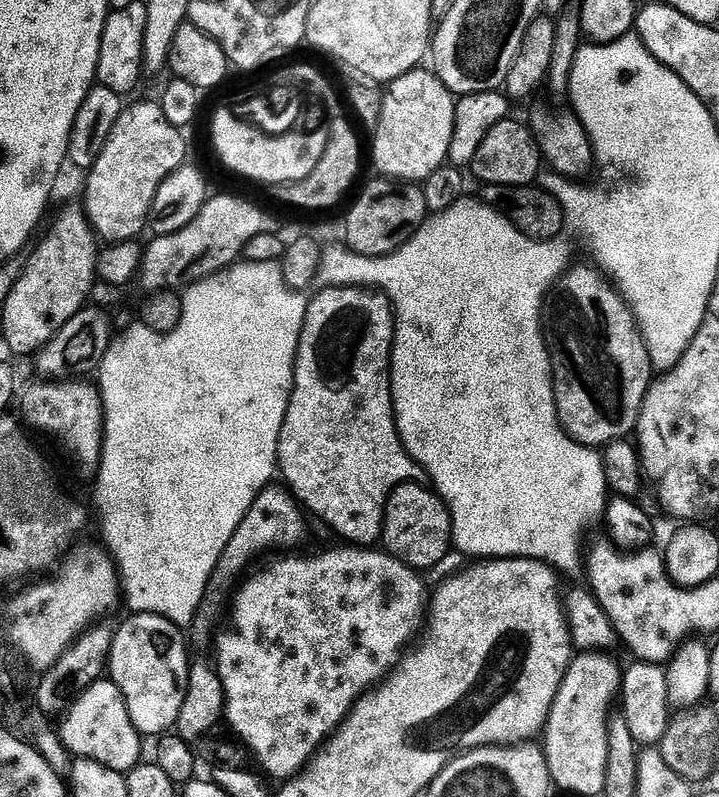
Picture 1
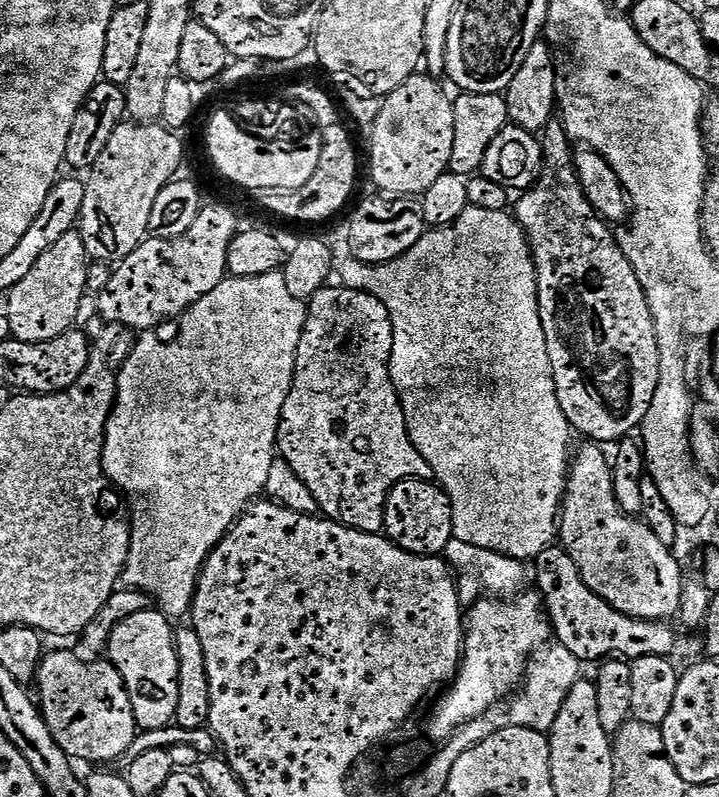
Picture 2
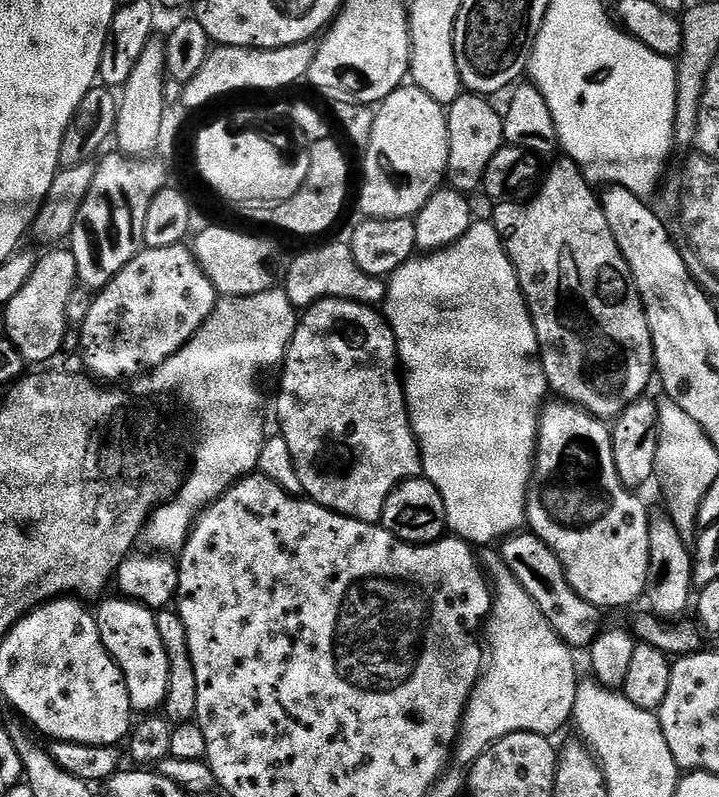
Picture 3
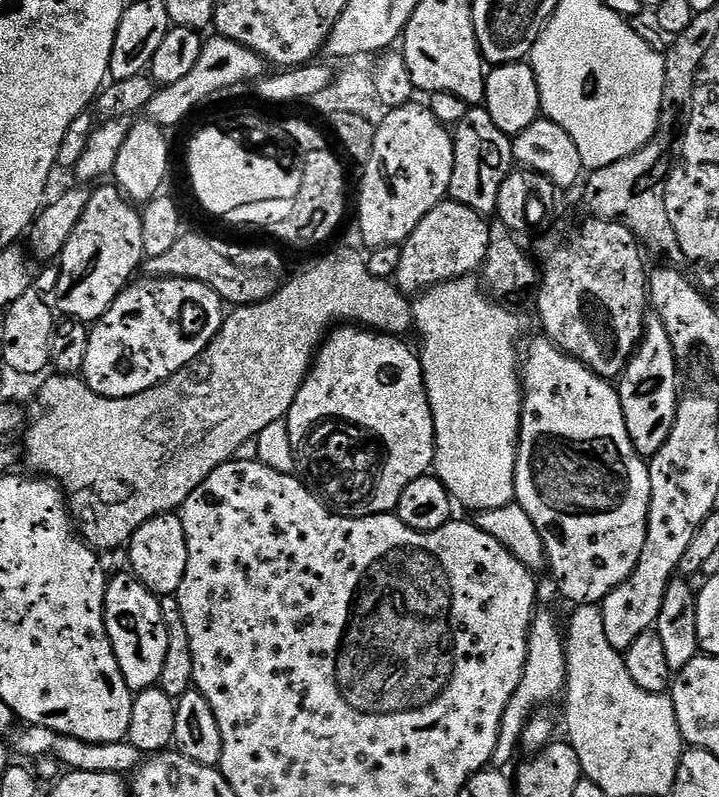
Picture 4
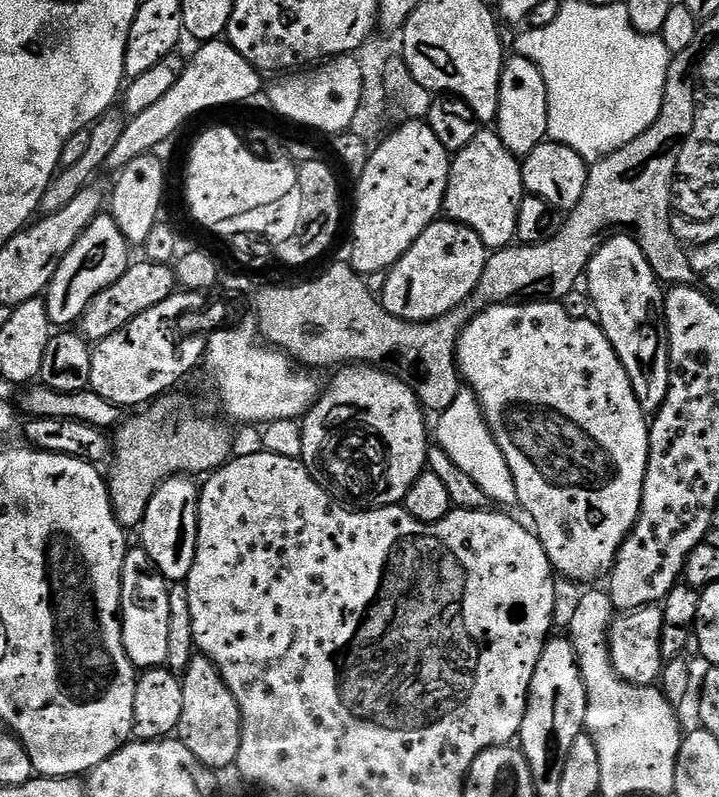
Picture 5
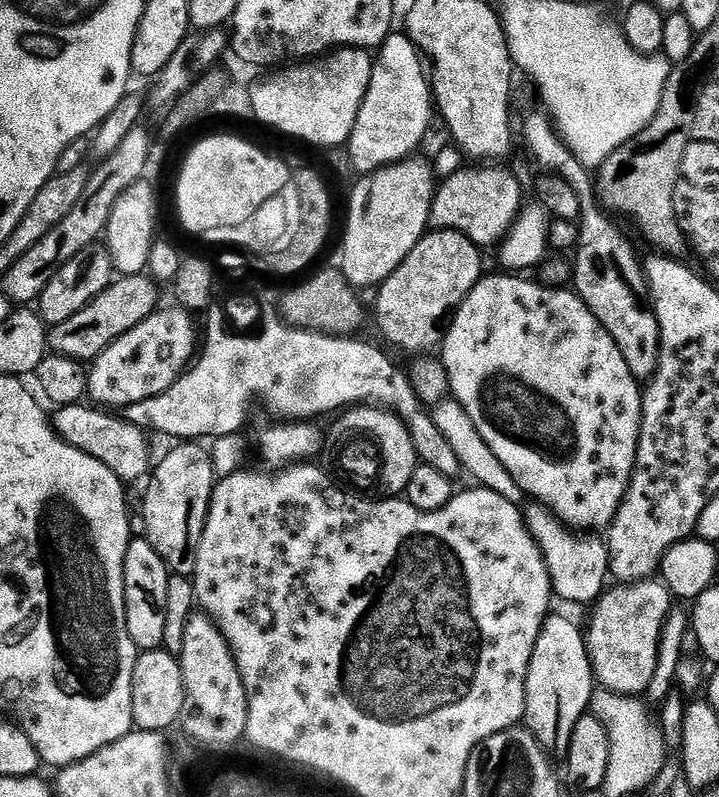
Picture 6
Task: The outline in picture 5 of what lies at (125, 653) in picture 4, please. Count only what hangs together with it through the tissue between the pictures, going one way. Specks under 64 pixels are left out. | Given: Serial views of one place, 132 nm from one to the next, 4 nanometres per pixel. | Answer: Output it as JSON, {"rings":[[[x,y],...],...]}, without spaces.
{"rings":[[[129,547],[122,566],[120,621],[126,654],[137,670],[158,668],[166,661],[166,646],[170,643],[169,587],[169,581],[164,579],[144,547]]]}

